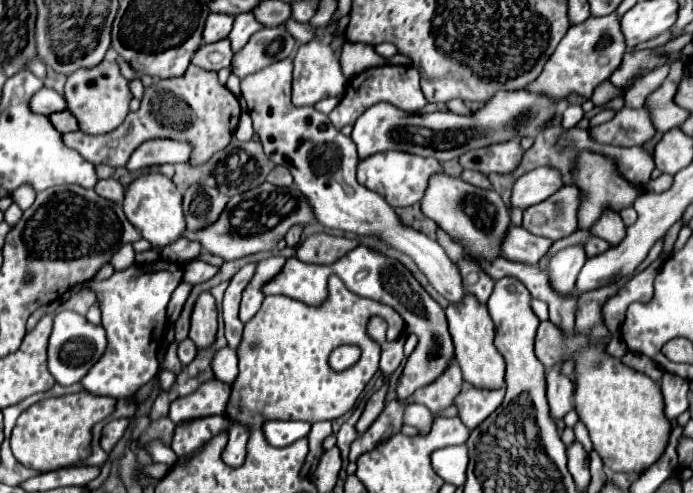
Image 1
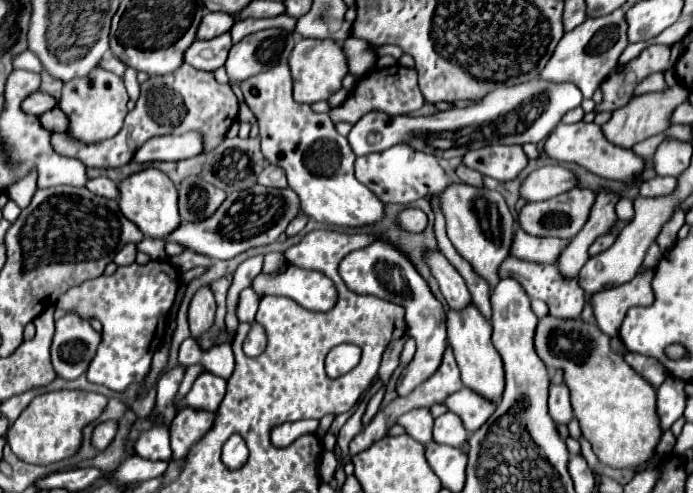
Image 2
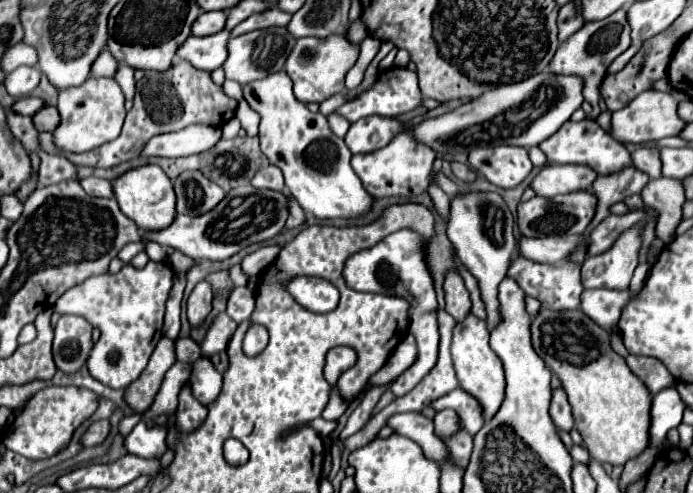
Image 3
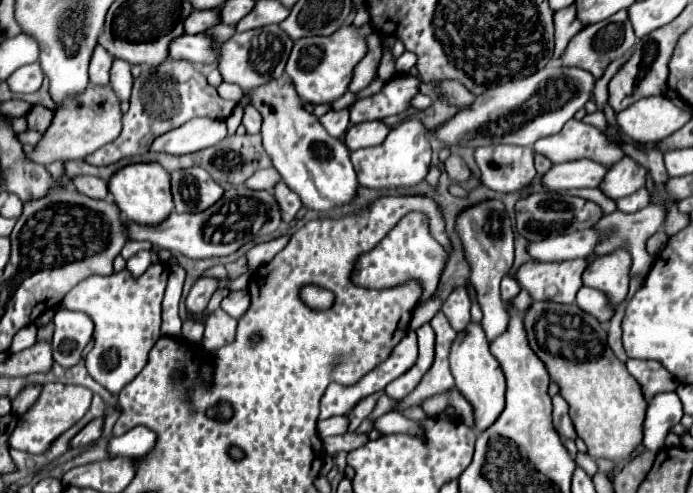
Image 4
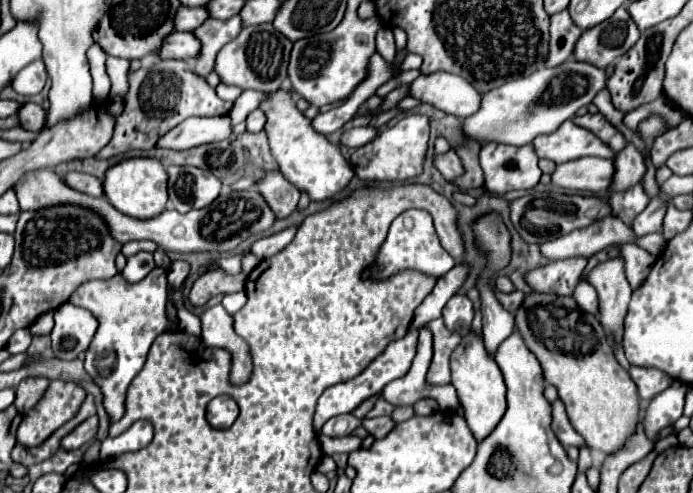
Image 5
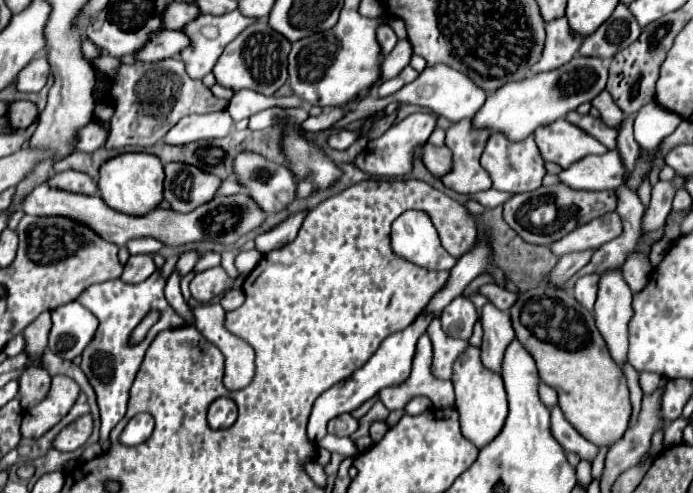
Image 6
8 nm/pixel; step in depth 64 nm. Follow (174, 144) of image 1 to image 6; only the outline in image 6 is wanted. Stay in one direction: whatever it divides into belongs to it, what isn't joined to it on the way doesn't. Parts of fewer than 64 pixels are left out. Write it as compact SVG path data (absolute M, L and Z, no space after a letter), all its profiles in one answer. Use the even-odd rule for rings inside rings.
M220 110L216 114L194 114L180 120L172 130L164 136L166 144L188 144L198 140L224 138L232 130L232 118L228 110Z

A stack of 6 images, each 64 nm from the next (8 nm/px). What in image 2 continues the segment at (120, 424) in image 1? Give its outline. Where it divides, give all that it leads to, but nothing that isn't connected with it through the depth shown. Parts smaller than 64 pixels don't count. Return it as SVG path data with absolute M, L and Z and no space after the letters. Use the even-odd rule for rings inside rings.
M106 420L106 422L100 422L100 424L94 428L90 442L92 442L92 446L94 446L96 450L104 450L104 448L112 442L114 434L116 434L116 422L114 422L114 420Z

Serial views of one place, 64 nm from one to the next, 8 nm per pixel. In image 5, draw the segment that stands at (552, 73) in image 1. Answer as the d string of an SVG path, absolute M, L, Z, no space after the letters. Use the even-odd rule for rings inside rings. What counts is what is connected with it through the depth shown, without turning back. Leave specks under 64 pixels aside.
M620 6L606 22L586 30L576 48L574 58L580 62L590 62L598 68L606 68L626 50L630 50L640 38L640 30L630 18L628 10Z

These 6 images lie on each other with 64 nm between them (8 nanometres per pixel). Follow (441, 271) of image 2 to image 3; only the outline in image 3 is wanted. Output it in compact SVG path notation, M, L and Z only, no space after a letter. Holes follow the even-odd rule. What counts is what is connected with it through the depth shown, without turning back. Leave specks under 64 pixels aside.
M448 274L446 282L444 282L444 292L446 292L444 310L456 322L462 322L470 314L470 296L464 286L464 280L458 274Z

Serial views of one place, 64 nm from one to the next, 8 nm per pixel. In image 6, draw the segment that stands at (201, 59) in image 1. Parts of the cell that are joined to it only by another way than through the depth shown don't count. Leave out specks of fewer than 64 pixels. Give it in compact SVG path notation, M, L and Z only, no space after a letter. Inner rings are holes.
M164 28L160 30L160 34L152 34L152 38L148 38L148 42L134 54L134 58L142 62L156 62L176 56L186 46L188 46L188 38L180 34L180 30Z

